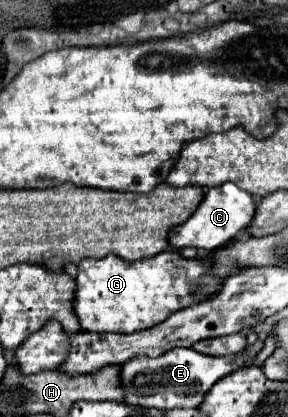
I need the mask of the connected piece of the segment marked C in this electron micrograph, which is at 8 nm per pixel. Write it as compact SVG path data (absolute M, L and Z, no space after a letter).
M224 183L220 187L208 189L204 201L198 205L194 215L170 231L168 241L172 247L196 247L200 251L214 251L222 245L228 245L236 239L240 231L244 231L256 215L256 201L252 193L236 187L234 183Z

